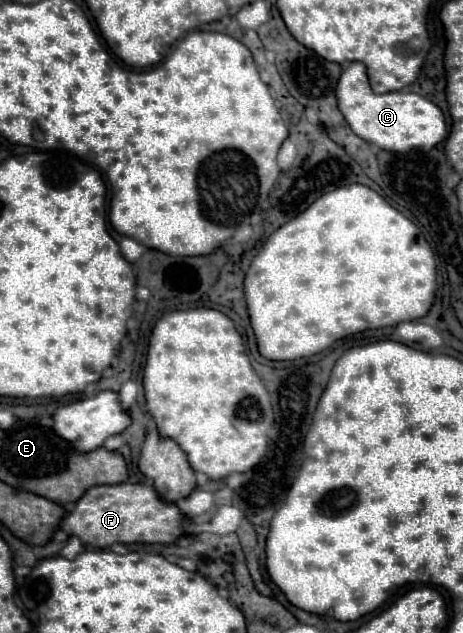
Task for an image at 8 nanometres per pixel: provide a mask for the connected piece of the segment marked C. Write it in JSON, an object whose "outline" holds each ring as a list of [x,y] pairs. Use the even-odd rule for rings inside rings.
{"outline":[[[351,62],[339,78],[337,102],[351,130],[389,152],[409,152],[409,150],[431,150],[447,136],[445,116],[439,106],[415,92],[387,92],[375,94],[369,86],[367,68],[361,62]]]}

